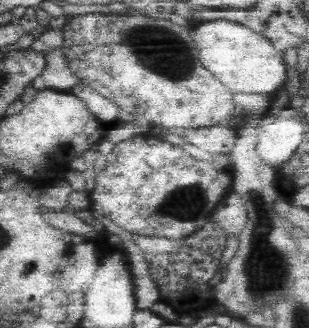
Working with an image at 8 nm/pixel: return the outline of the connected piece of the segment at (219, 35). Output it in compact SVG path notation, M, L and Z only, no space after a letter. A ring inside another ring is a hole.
M197 18L191 25L191 36L197 45L199 60L202 66L205 66L218 82L223 82L234 96L238 93L273 96L285 85L283 82L287 82L285 74L290 56L278 51L267 38L255 34L253 30L237 22L201 22L203 20Z

